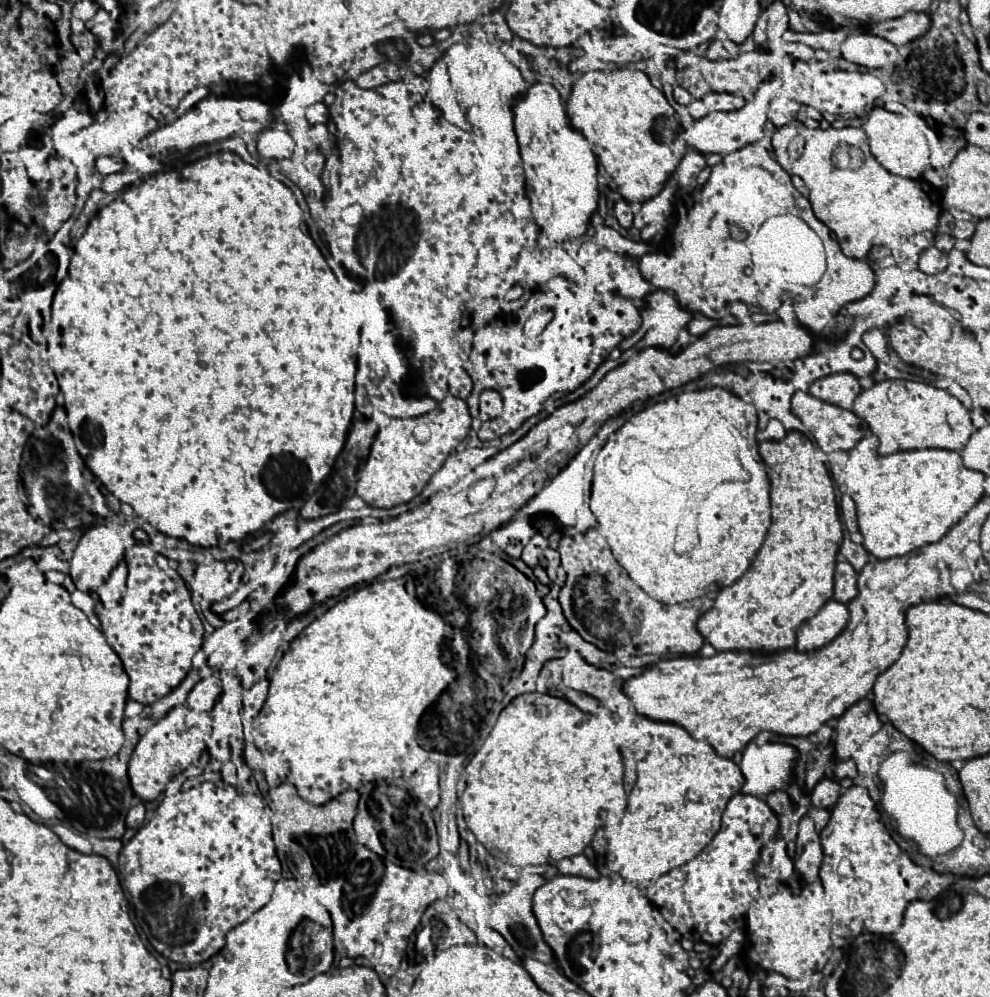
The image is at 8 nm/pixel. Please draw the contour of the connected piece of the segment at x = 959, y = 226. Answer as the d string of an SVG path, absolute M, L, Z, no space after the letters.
M958 220L956 226L950 230L950 234L952 234L954 238L964 238L964 240L968 240L968 238L974 234L974 222L970 222L970 220Z

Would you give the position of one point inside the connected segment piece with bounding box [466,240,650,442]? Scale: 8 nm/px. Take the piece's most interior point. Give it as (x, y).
(550, 346)

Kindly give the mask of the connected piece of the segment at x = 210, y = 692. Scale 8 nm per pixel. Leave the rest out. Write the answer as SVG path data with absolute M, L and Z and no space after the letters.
M214 674L214 676L206 676L202 678L190 692L188 692L188 706L192 710L198 710L198 712L204 712L204 710L210 710L216 696L224 690L224 684L222 680Z

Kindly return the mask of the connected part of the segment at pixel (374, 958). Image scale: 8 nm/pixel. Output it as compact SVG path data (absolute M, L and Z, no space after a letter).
M358 844L362 852L362 868L348 874L348 878L334 878L320 884L312 894L328 908L334 920L334 946L346 956L366 956L374 968L384 976L394 976L400 968L402 952L408 944L408 936L418 926L428 906L440 898L446 898L448 886L438 872L412 872L378 858L372 850Z

